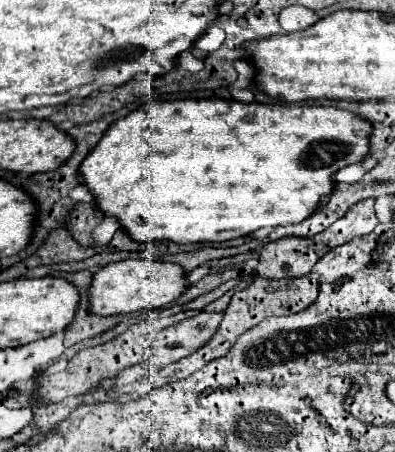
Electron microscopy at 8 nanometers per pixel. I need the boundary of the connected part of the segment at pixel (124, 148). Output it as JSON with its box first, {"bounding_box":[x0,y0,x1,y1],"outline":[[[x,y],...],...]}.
{"bounding_box":[79,98,371,244],"outline":[[[183,98],[173,102],[149,102],[127,116],[117,118],[109,130],[105,130],[101,142],[93,146],[93,150],[85,156],[79,166],[79,174],[83,184],[95,198],[95,206],[103,212],[103,216],[115,218],[121,228],[135,242],[175,242],[175,244],[195,244],[195,242],[225,242],[233,238],[247,236],[265,226],[281,226],[303,222],[321,202],[323,194],[333,192],[333,174],[349,164],[361,162],[369,154],[369,134],[371,124],[365,118],[355,116],[347,110],[337,108],[321,108],[321,106],[263,106],[263,104],[243,104],[235,100],[221,98]]]}

